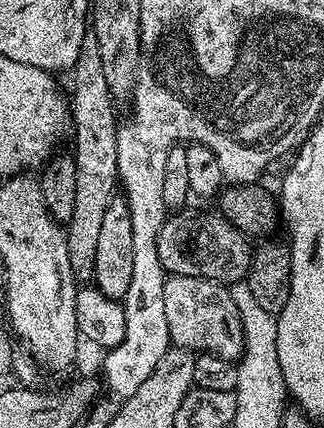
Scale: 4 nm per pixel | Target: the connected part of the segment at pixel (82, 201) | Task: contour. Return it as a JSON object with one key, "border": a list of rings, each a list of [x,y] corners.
{"border":[[[88,31],[81,43],[80,55],[77,56],[71,76],[72,91],[70,90],[68,101],[72,137],[74,133],[72,156],[76,163],[76,196],[72,219],[66,223],[66,242],[75,276],[79,282],[86,283],[93,278],[101,221],[104,220],[104,214],[114,200],[120,183],[116,146],[119,122],[114,109],[116,102],[104,76],[100,45],[93,31]]]}

